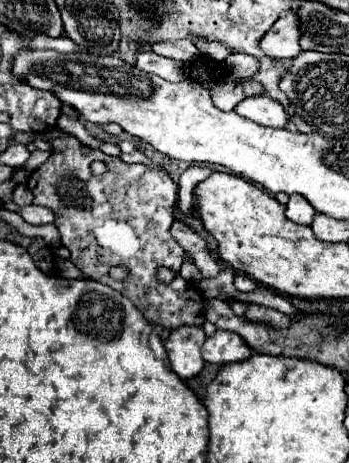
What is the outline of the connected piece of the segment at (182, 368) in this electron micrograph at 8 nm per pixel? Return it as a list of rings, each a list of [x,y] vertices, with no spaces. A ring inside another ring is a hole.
[[[181,325],[173,329],[169,339],[165,341],[171,367],[183,381],[195,377],[205,365],[201,357],[203,341],[205,341],[203,329],[193,325]]]

